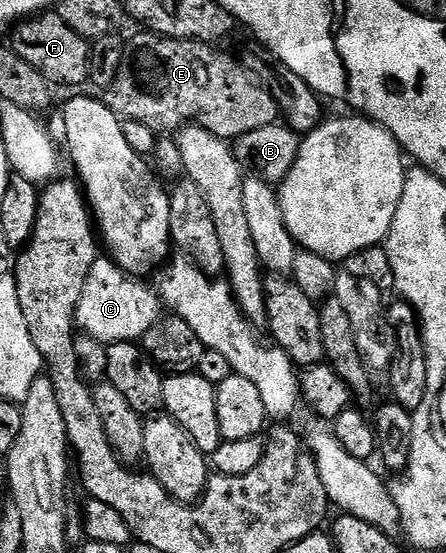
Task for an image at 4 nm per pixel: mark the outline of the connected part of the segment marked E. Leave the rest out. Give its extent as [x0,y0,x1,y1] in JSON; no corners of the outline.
[105,31,280,142]

